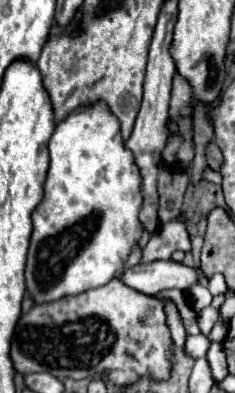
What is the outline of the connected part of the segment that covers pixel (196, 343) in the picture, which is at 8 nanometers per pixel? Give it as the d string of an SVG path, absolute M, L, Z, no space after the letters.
M187 335L185 339L185 355L197 359L197 357L205 357L209 351L211 341L207 339L207 335Z

